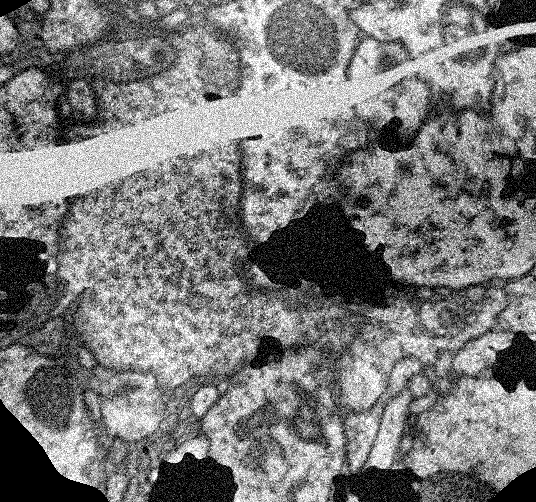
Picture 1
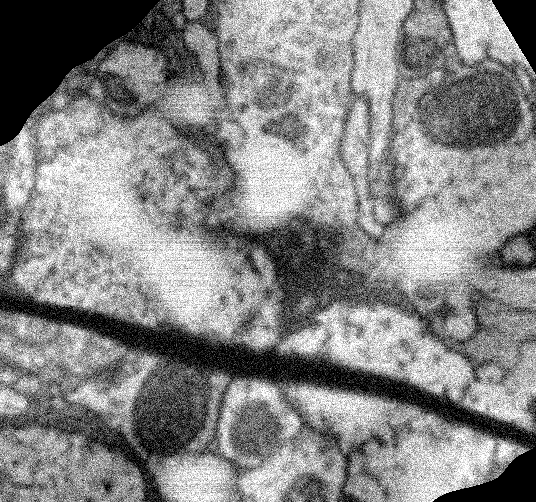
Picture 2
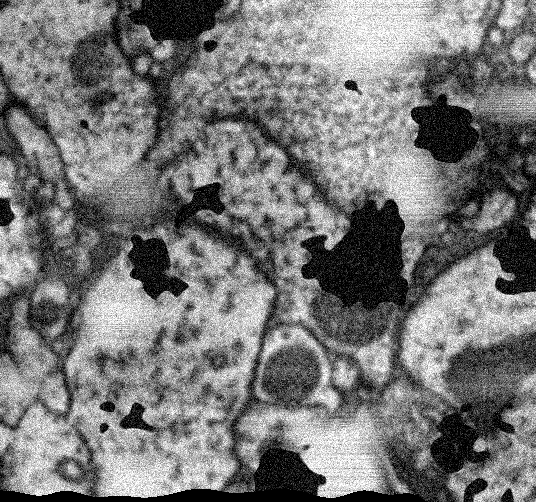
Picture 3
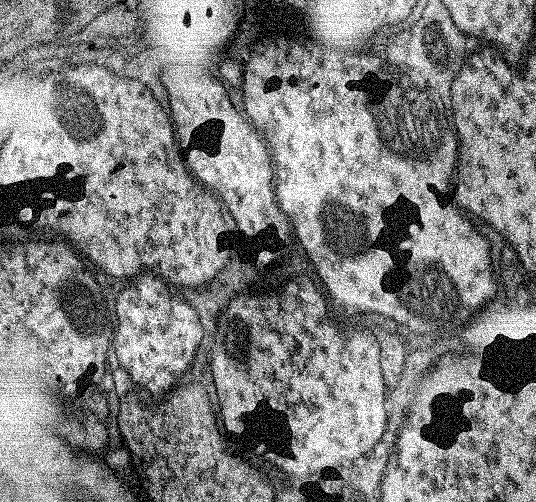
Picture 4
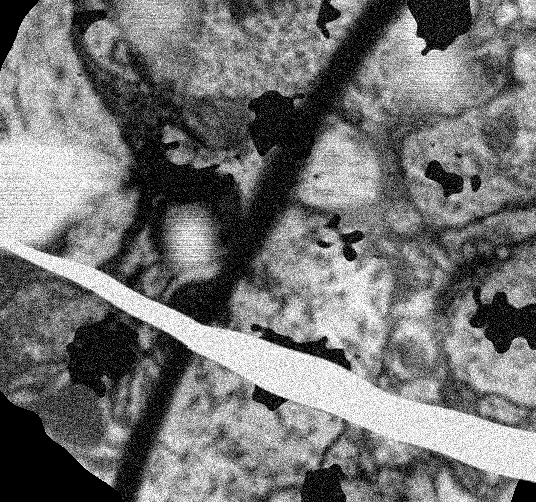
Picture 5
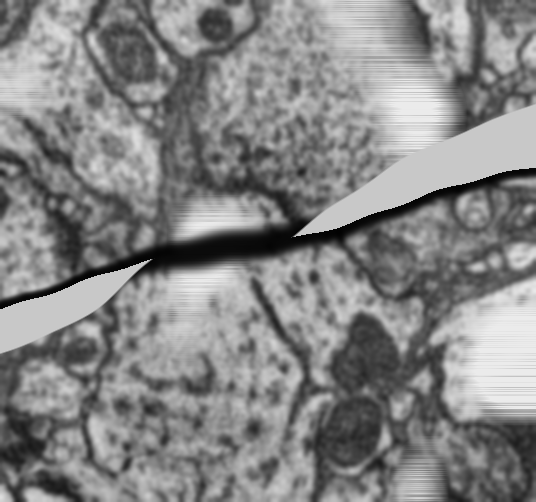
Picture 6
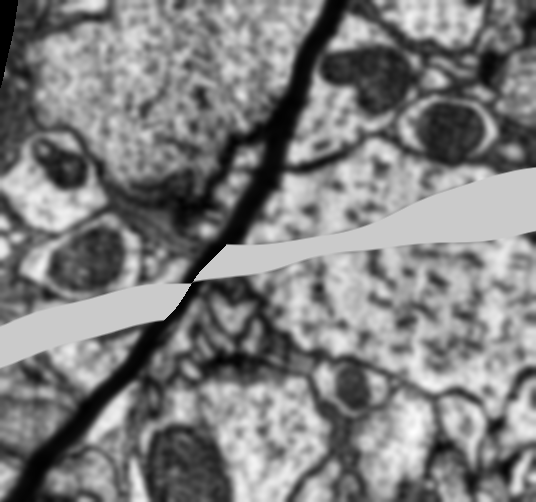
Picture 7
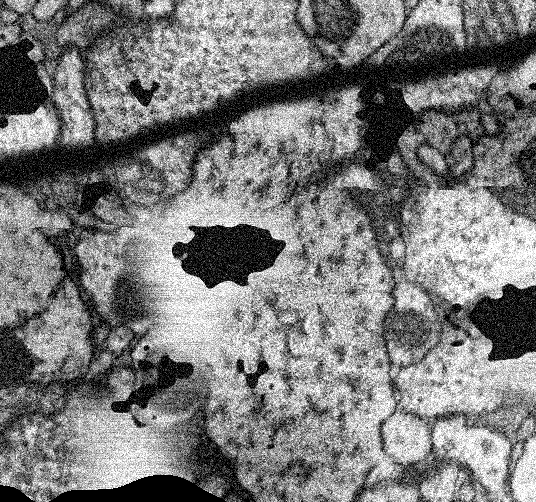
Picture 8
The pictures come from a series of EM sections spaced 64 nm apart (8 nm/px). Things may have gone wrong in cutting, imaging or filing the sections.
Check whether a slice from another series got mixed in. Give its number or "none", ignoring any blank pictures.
4

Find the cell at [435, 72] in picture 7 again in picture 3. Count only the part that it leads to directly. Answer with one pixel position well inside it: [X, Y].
[346, 376]

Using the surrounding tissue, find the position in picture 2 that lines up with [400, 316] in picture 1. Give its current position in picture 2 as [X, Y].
[382, 267]

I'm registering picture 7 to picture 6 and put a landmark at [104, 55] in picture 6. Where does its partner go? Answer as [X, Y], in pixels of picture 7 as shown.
[91, 282]

